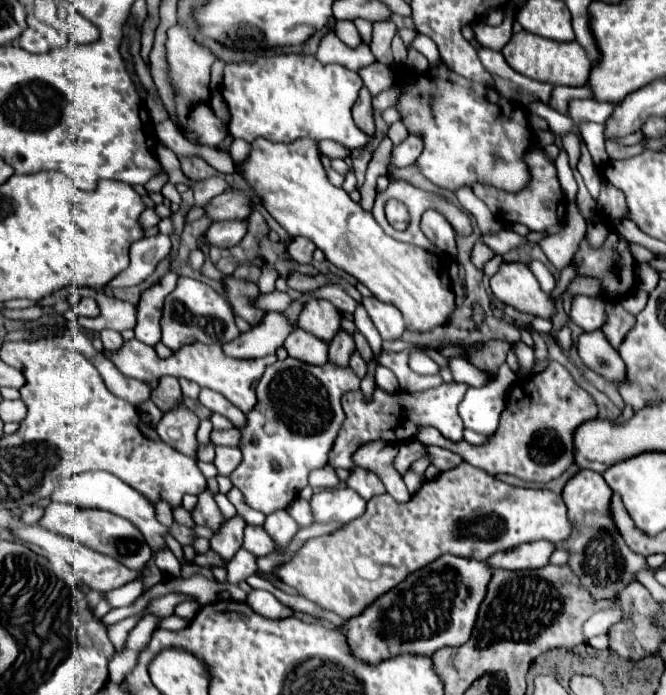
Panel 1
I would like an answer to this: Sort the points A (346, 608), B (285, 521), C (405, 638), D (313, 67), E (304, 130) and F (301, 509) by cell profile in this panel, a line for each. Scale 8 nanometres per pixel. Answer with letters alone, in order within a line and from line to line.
A
B
C
D E
F

